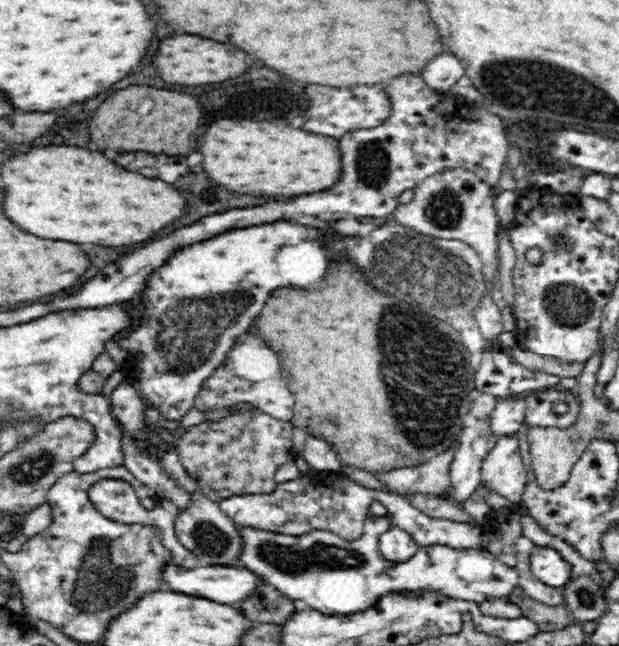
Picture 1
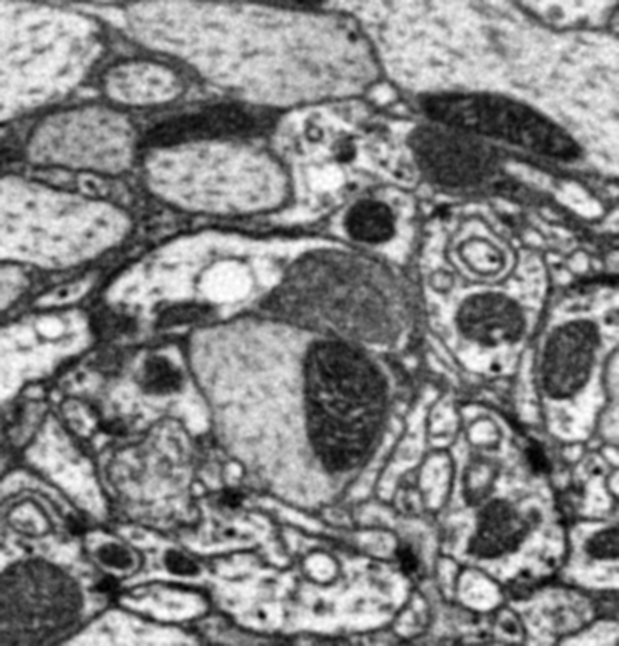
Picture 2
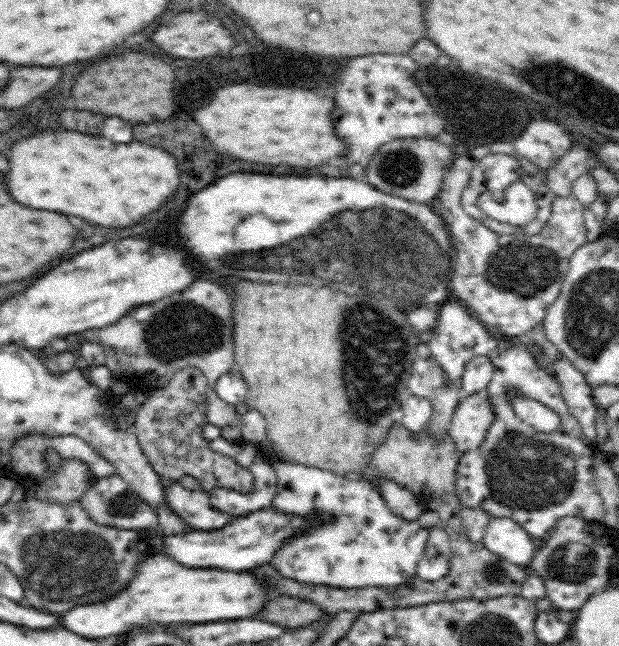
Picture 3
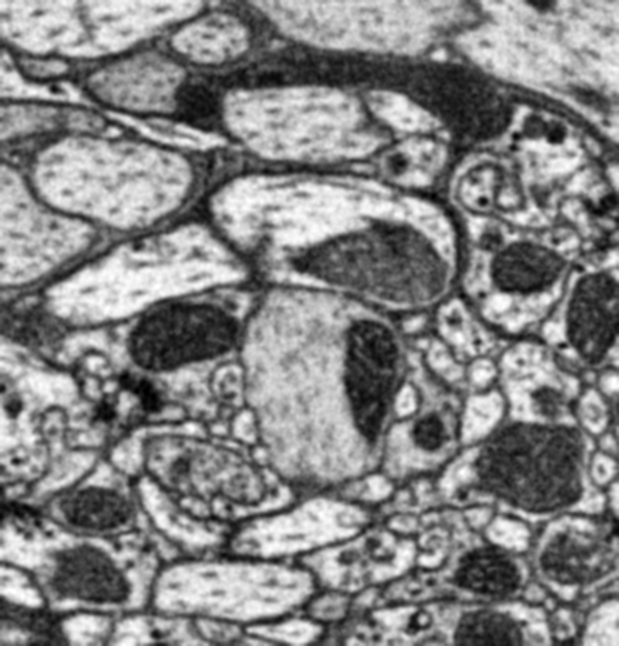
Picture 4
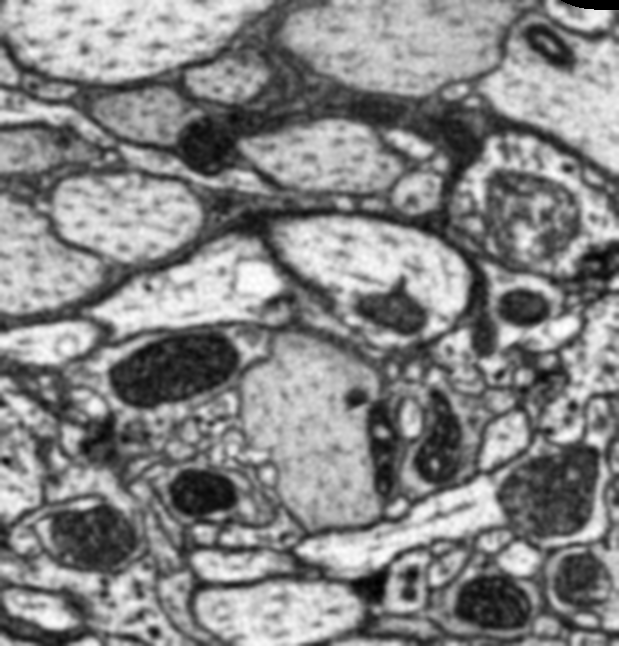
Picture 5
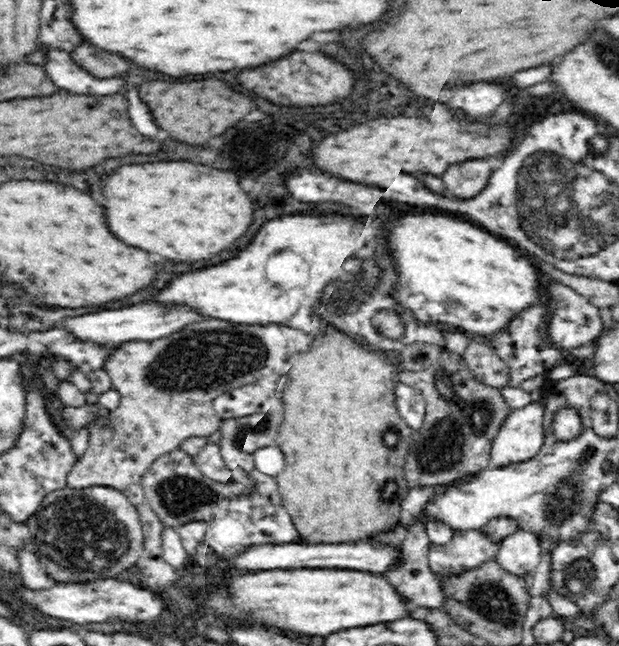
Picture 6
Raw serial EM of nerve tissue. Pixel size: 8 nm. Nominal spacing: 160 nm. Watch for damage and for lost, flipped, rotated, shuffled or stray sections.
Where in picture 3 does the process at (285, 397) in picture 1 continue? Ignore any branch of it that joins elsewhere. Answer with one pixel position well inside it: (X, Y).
(154, 342)

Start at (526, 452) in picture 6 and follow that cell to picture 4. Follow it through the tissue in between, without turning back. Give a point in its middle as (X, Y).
(481, 412)

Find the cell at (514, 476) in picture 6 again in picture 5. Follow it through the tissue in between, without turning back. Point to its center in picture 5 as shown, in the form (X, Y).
(554, 496)

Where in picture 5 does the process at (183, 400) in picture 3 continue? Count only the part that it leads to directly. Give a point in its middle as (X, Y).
(193, 492)

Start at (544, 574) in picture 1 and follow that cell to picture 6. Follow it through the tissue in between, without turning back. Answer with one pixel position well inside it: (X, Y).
(521, 553)

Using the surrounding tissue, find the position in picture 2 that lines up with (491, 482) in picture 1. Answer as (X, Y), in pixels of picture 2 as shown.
(414, 503)

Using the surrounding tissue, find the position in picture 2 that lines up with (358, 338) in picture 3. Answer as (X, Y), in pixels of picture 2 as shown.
(329, 387)

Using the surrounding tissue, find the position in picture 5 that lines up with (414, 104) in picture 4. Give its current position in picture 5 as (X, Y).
(410, 141)

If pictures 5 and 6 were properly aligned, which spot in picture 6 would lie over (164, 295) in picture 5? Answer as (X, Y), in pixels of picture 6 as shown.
(192, 289)

